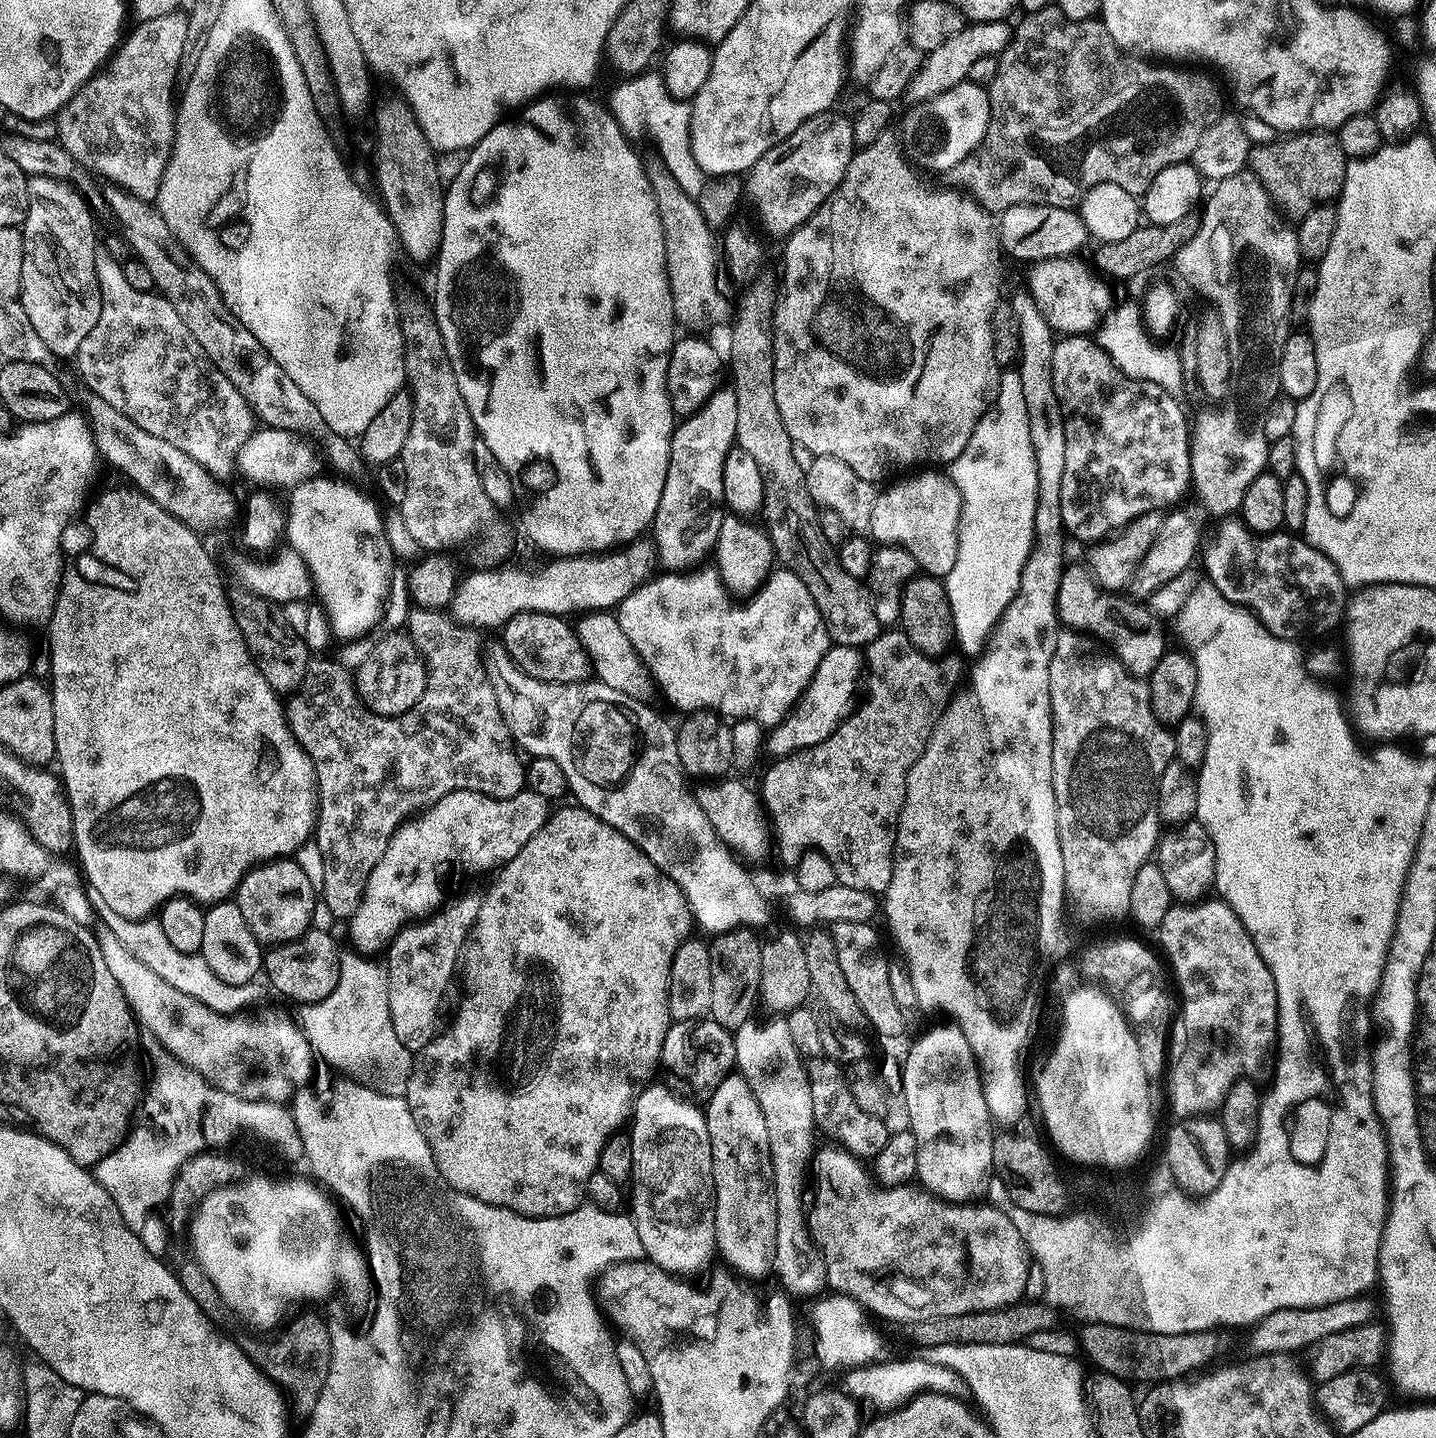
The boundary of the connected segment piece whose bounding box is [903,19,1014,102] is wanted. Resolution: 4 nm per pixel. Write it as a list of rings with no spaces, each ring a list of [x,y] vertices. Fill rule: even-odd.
[[[1007,19],[965,23],[964,28],[958,30],[958,34],[954,34],[954,38],[946,38],[946,42],[938,46],[938,50],[925,55],[924,63],[916,72],[908,89],[904,91],[903,99],[908,102],[929,100],[931,96],[937,96],[954,86],[965,83],[968,80],[970,66],[974,66],[978,58],[999,57],[1008,43],[1012,41],[1014,28],[1011,23],[1009,25],[1008,23]]]

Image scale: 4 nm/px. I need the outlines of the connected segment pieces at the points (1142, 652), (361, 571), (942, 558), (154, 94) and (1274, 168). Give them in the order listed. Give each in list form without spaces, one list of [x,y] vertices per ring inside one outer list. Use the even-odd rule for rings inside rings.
[[[1069,563],[1060,576],[1056,595],[1059,623],[1065,629],[1085,633],[1103,642],[1130,675],[1148,677],[1166,651],[1165,625],[1143,603],[1127,600],[1124,594],[1105,592],[1096,583],[1093,573],[1083,563],[1080,564]]]
[[[327,474],[315,476],[291,489],[286,508],[287,547],[293,548],[308,568],[314,596],[320,599],[328,620],[332,623],[332,632],[340,642],[359,641],[382,620],[385,615],[385,604],[388,599],[394,557],[390,542],[384,536],[385,517],[380,517],[376,504],[360,488],[347,484],[344,480],[331,480]]]
[[[920,470],[900,478],[905,480],[892,482],[897,484],[889,483],[889,488],[877,495],[868,532],[877,545],[906,549],[927,575],[947,578],[954,570],[954,558],[958,558],[962,498],[951,475],[940,472],[943,471]]]
[[[180,10],[137,23],[137,28],[123,37],[122,43],[100,71],[65,102],[55,121],[60,131],[58,143],[76,159],[81,169],[93,168],[98,175],[108,179],[109,185],[122,188],[140,200],[155,201],[164,168],[172,153],[178,107],[174,99],[178,92],[176,71],[182,59],[182,42],[186,42],[187,25],[187,15]]]
[[[1332,130],[1298,132],[1287,138],[1257,143],[1249,151],[1247,163],[1277,209],[1285,217],[1293,218],[1310,214],[1310,210],[1322,204],[1332,204],[1344,189],[1347,165],[1348,160]]]

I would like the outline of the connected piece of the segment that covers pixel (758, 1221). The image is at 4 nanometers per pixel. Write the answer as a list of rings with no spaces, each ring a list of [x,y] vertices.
[[[730,1074],[712,1091],[703,1113],[710,1134],[712,1173],[716,1183],[716,1251],[719,1259],[724,1259],[729,1264],[725,1265],[745,1281],[771,1277],[778,1214],[776,1192],[772,1189],[770,1134],[766,1134],[762,1106],[758,1106],[758,1098],[754,1098],[754,1090],[750,1090],[746,1078]]]

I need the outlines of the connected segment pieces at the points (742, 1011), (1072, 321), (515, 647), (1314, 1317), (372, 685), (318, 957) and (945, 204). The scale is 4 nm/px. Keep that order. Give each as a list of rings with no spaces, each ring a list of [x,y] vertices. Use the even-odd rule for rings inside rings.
[[[751,927],[735,928],[729,932],[718,932],[711,937],[710,979],[711,1019],[724,1028],[735,1030],[753,1019],[752,1011],[758,1008],[760,979],[762,978],[761,937],[756,937]]]
[[[1060,256],[1056,260],[1037,260],[1029,267],[1032,269],[1028,272],[1026,291],[1046,322],[1060,334],[1088,334],[1091,328],[1099,329],[1114,306],[1108,282],[1098,278],[1090,264],[1089,267],[1076,259],[1080,258]]]
[[[545,612],[514,614],[502,629],[502,643],[510,658],[530,678],[555,684],[583,684],[593,675],[592,660],[582,646],[576,629],[562,616]]]
[[[1356,1297],[1354,1299],[1342,1299],[1340,1302],[1328,1303],[1324,1307],[1279,1308],[1268,1315],[1260,1317],[1249,1327],[1248,1349],[1253,1355],[1262,1353],[1293,1353],[1307,1349],[1326,1334],[1344,1332],[1346,1329],[1356,1325],[1369,1323],[1372,1319],[1372,1306],[1367,1297]]]
[[[392,630],[376,645],[367,649],[366,660],[354,671],[356,693],[365,708],[379,716],[401,716],[409,712],[422,698],[428,681],[428,669],[424,667],[424,657],[413,642],[412,637],[400,630]]]
[[[316,926],[299,940],[269,947],[262,956],[262,972],[273,993],[281,992],[305,1006],[322,1002],[338,985],[341,955],[342,948],[336,945],[335,938]]]
[[[891,131],[883,132],[874,142],[870,142],[870,146],[853,152],[843,182],[806,223],[798,226],[787,237],[785,244],[788,245],[784,248],[784,280],[782,276],[778,284],[776,309],[772,319],[774,402],[778,402],[778,414],[782,414],[782,422],[793,445],[801,449],[804,447],[806,451],[812,452],[813,457],[838,458],[838,462],[846,462],[846,466],[850,466],[850,470],[854,470],[858,478],[873,482],[884,479],[887,481],[917,466],[951,465],[952,460],[958,458],[962,450],[966,450],[966,442],[970,442],[974,426],[978,426],[978,422],[994,402],[1002,371],[1001,365],[994,362],[992,345],[992,315],[1002,300],[1002,249],[997,221],[993,213],[985,212],[971,196],[959,190],[939,192],[936,188],[927,188],[916,175],[917,169],[902,155],[897,137]]]

